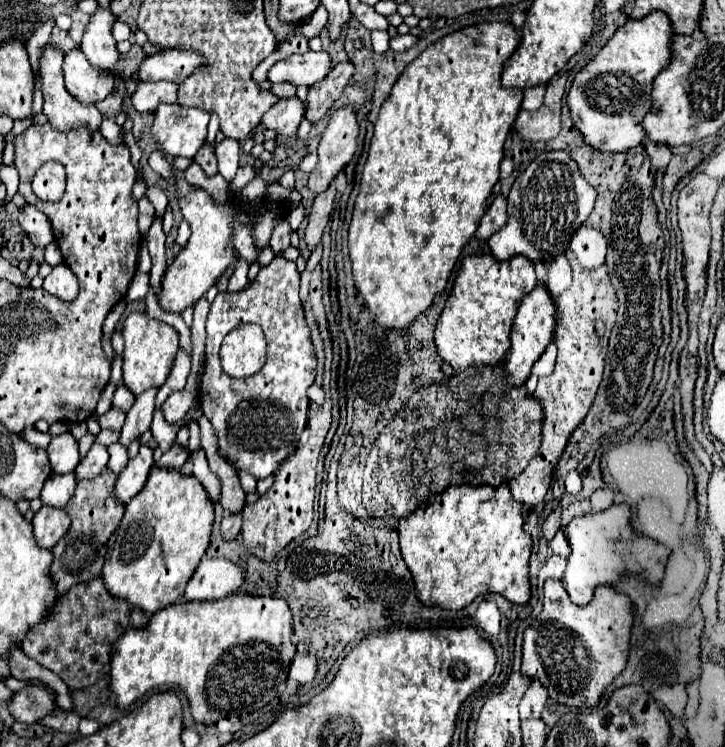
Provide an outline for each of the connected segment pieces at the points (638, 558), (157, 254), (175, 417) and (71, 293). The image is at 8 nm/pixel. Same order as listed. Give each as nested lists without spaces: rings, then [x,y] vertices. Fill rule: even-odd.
[[[613,504],[603,512],[575,516],[567,524],[565,536],[569,540],[571,554],[567,558],[563,584],[573,604],[579,604],[579,606],[589,604],[593,590],[601,584],[613,584],[623,570],[629,570],[633,574],[643,574],[653,584],[657,584],[663,578],[663,568],[667,562],[669,550],[665,546],[657,548],[659,542],[633,532],[633,528],[629,526],[629,516],[631,516],[629,506]]]
[[[155,218],[151,228],[149,228],[147,248],[149,248],[151,260],[153,260],[153,268],[149,272],[151,284],[153,284],[153,290],[159,292],[161,278],[163,278],[163,272],[167,268],[167,264],[165,264],[165,232],[163,232],[163,220],[161,218]]]
[[[173,392],[161,406],[163,416],[169,424],[177,424],[179,420],[185,418],[185,414],[193,408],[193,396],[191,394],[183,394],[183,392]]]
[[[59,264],[51,270],[51,274],[45,278],[43,288],[61,298],[61,300],[73,300],[77,298],[77,290],[79,290],[79,280],[75,276],[75,272],[67,266],[67,264]]]

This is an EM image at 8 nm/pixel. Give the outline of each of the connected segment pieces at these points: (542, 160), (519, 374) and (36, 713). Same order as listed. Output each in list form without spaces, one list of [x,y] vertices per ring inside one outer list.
[[[551,150],[539,154],[527,170],[513,182],[507,196],[507,224],[489,238],[491,254],[497,260],[523,254],[531,262],[551,262],[565,254],[573,232],[593,212],[597,200],[595,188],[581,176],[577,162],[565,150]]]
[[[535,286],[521,302],[517,316],[513,320],[513,332],[511,332],[511,348],[503,362],[505,370],[505,384],[507,386],[521,386],[529,374],[533,364],[539,360],[539,356],[545,352],[547,344],[553,338],[553,324],[555,324],[555,304],[553,298],[549,298],[549,292],[543,286]]]
[[[27,684],[23,690],[13,692],[7,700],[7,710],[17,722],[37,724],[45,716],[49,716],[57,708],[57,700],[53,698],[49,686]]]

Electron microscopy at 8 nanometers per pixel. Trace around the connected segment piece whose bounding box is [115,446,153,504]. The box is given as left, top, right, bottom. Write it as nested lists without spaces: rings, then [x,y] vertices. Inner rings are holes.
[[[141,446],[139,456],[129,460],[129,464],[115,482],[115,496],[119,502],[127,504],[145,486],[151,466],[153,466],[153,450],[149,446]]]

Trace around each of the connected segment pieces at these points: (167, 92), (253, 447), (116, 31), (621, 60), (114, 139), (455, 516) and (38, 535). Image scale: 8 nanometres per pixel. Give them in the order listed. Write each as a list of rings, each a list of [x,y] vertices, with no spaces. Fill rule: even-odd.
[[[137,82],[137,92],[133,94],[133,106],[139,112],[155,112],[159,104],[177,102],[177,84],[161,82]]]
[[[275,256],[243,290],[219,292],[215,296],[207,318],[207,360],[199,398],[203,414],[215,428],[219,454],[237,472],[245,470],[261,480],[271,476],[273,470],[297,448],[297,440],[307,422],[307,388],[315,380],[317,366],[307,364],[307,360],[315,360],[315,354],[299,300],[299,272],[295,262]],[[247,322],[255,322],[263,328],[267,362],[257,374],[245,380],[235,380],[219,366],[219,346],[229,330]]]
[[[115,21],[112,27],[112,35],[117,42],[128,40],[131,34],[129,26],[125,23]]]
[[[649,12],[641,20],[627,20],[603,50],[577,72],[567,104],[587,144],[603,152],[625,152],[641,144],[645,136],[641,122],[651,108],[651,84],[671,58],[671,36],[673,30],[665,12]]]
[[[105,118],[105,120],[101,122],[99,132],[101,132],[111,144],[123,144],[123,128],[121,128],[115,120]]]
[[[449,486],[429,504],[399,520],[401,556],[413,574],[417,598],[425,606],[459,610],[483,592],[495,592],[515,604],[527,604],[531,540],[523,532],[521,504],[513,500],[509,486]]]
[[[43,506],[33,516],[33,536],[41,548],[53,548],[67,532],[69,524],[71,520],[63,510],[53,506]]]

